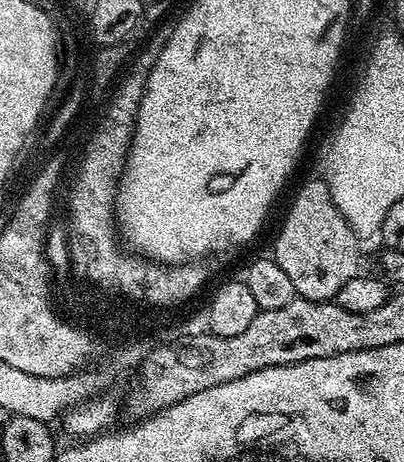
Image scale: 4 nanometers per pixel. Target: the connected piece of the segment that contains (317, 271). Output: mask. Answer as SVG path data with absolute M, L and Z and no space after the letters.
M320 177L305 182L297 190L285 219L281 222L281 231L277 234L277 243L271 250L271 256L287 272L291 284L295 284L297 297L312 302L327 302L336 299L339 288L347 280L358 277L357 265L361 262L359 235L343 220L339 208L331 200L331 192Z

